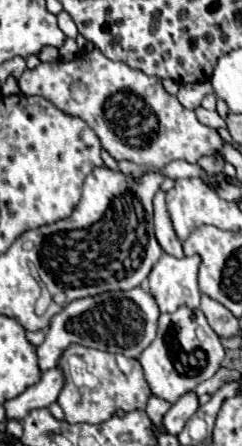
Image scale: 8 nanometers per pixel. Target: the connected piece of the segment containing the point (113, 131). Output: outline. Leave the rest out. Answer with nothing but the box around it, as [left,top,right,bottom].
[19,50,225,168]

